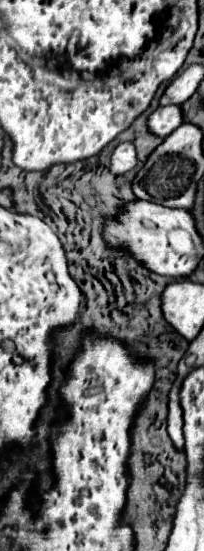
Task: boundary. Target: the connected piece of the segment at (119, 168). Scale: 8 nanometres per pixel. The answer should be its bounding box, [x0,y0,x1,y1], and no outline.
[110,142,136,174]

